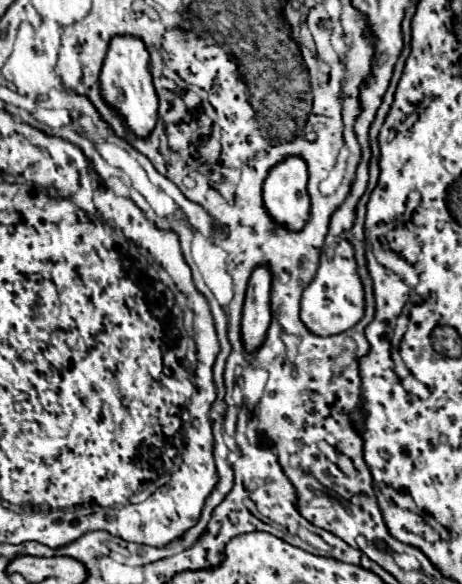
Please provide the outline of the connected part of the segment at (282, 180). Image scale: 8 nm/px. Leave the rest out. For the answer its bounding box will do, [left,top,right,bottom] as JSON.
[264,155,310,229]

